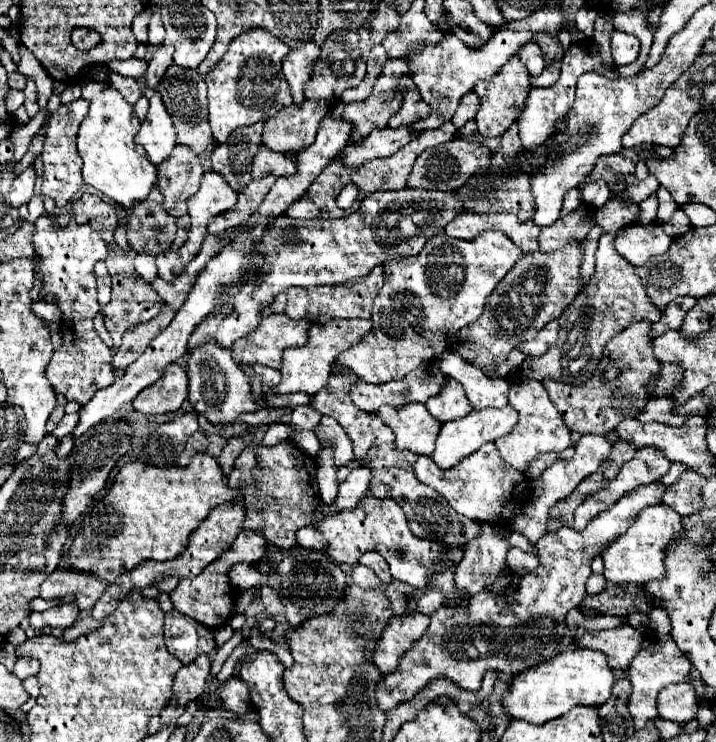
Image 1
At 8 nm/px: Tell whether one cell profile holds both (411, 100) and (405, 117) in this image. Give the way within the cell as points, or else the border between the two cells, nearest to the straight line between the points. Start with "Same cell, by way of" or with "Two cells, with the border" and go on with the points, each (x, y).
Same cell, by way of (410, 109)

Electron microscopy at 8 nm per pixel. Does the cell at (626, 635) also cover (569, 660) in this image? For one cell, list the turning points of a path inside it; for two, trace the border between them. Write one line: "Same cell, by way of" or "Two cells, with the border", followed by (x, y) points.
Two cells, with the border (576, 645), (578, 647), (602, 651), (603, 654), (606, 654), (610, 667), (613, 667), (614, 669)

